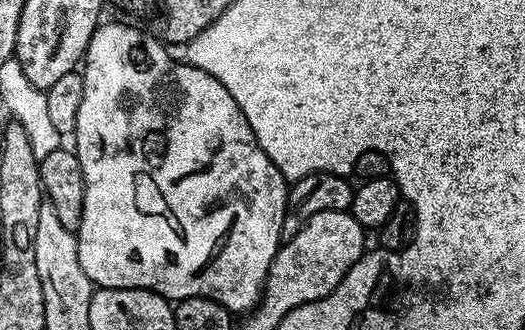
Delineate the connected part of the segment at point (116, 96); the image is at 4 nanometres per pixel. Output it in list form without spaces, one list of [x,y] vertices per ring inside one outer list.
[[[103,22],[95,31],[84,56],[86,71],[81,72],[84,101],[80,103],[80,113],[76,115],[76,129],[72,136],[73,150],[78,152],[80,169],[84,169],[84,213],[76,232],[80,265],[84,273],[88,273],[90,282],[98,287],[135,287],[155,291],[157,295],[171,301],[208,297],[227,307],[231,313],[253,312],[266,286],[270,266],[283,242],[282,226],[286,216],[288,181],[280,169],[276,169],[268,153],[260,149],[252,133],[252,125],[248,125],[248,117],[244,117],[232,93],[228,93],[228,89],[224,89],[216,77],[204,73],[204,69],[193,67],[185,61],[174,63],[170,56],[171,48],[155,35],[149,35],[138,27],[129,27],[126,23]]]

